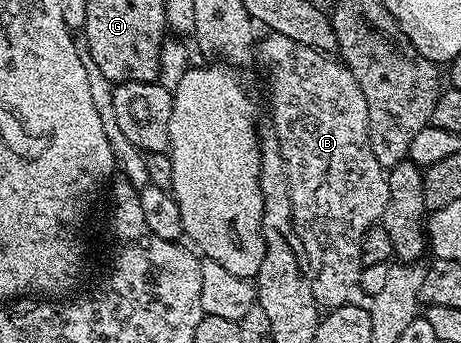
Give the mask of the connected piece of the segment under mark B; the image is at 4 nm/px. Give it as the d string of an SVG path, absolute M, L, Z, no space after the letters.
M270 32L260 40L260 56L266 59L266 68L270 71L270 112L274 115L272 127L274 133L278 135L280 142L280 154L286 163L288 170L288 186L290 187L290 201L292 202L292 218L294 219L294 229L302 243L302 256L304 257L304 267L310 278L312 294L316 302L323 309L329 310L341 304L351 303L352 294L355 295L358 288L358 276L361 274L363 266L360 258L360 246L364 234L373 224L381 221L384 214L384 206L388 206L388 182L386 181L387 169L376 162L376 154L372 154L372 142L368 138L368 102L364 102L364 94L360 91L360 86L356 78L346 69L341 59L333 55L316 50L312 46L304 46L301 42L292 42L292 38L284 38L284 34Z

